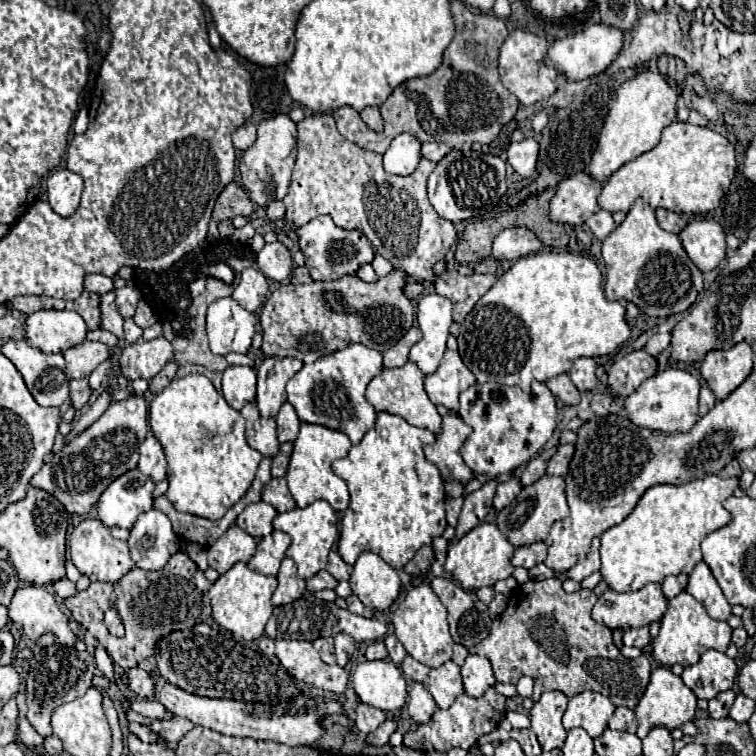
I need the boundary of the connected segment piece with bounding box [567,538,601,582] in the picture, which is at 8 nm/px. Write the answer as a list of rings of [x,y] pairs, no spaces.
[[[593,538],[593,544],[591,544],[589,554],[587,554],[579,564],[575,564],[575,566],[567,572],[569,578],[581,582],[583,578],[587,578],[589,574],[593,574],[593,572],[599,570],[599,566],[601,566],[601,562],[599,562],[599,546],[601,546],[599,538]]]

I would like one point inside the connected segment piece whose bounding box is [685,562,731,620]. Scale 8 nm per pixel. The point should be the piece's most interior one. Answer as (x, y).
(702, 586)

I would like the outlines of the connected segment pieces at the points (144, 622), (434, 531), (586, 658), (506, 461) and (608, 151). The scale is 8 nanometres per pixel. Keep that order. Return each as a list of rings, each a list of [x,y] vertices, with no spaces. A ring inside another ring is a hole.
[[[179,550],[157,572],[147,572],[135,566],[131,572],[127,572],[127,576],[123,576],[123,580],[115,584],[93,582],[87,590],[67,598],[65,606],[73,618],[109,652],[113,662],[129,670],[155,654],[155,644],[163,634],[193,628],[195,624],[211,618],[211,604],[207,600],[209,588],[211,582],[205,578],[205,574],[185,552]],[[109,608],[115,608],[121,616],[125,626],[125,636],[121,638],[113,636],[105,626],[103,616]]]
[[[377,412],[377,422],[363,440],[351,446],[345,458],[333,462],[333,472],[347,482],[351,492],[351,502],[343,514],[339,536],[339,556],[347,564],[355,564],[357,556],[369,550],[379,554],[389,566],[403,568],[421,546],[431,544],[433,538],[443,534],[447,526],[443,478],[439,468],[435,468],[435,464],[431,464],[423,454],[423,446],[431,442],[435,442],[435,434],[431,430],[411,426],[401,416],[393,416],[389,412]]]
[[[559,578],[529,580],[521,584],[517,590],[529,590],[529,594],[521,592],[511,596],[505,612],[493,622],[489,636],[477,646],[473,646],[475,654],[485,654],[491,660],[497,682],[517,684],[517,680],[525,674],[525,676],[531,676],[535,682],[535,700],[545,690],[559,690],[565,696],[575,696],[583,690],[591,690],[591,692],[609,696],[615,706],[627,706],[627,708],[637,706],[649,682],[649,672],[651,672],[649,660],[643,654],[635,660],[621,656],[619,648],[611,640],[611,628],[591,618],[591,608],[597,602],[597,596],[593,590],[579,590],[569,594],[563,590]]]
[[[533,382],[529,394],[519,386],[473,384],[461,392],[459,402],[459,416],[473,428],[459,454],[475,476],[485,476],[487,480],[529,462],[547,444],[557,426],[557,402],[543,382]]]
[[[641,70],[633,78],[623,82],[623,86],[617,92],[617,98],[611,104],[607,120],[601,128],[597,150],[591,158],[587,172],[595,180],[605,182],[625,162],[655,148],[659,144],[663,128],[667,128],[677,116],[675,112],[677,100],[679,100],[677,86],[665,74],[659,74],[653,70]]]

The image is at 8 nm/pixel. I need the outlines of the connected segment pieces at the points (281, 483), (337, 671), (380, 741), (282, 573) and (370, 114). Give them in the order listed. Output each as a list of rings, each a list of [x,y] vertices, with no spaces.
[[[271,478],[265,488],[263,488],[263,502],[271,504],[277,512],[287,512],[293,510],[297,504],[287,488],[285,478]]]
[[[275,640],[275,654],[281,666],[301,684],[309,684],[327,692],[343,694],[349,684],[349,674],[341,666],[323,664],[311,642],[305,640]]]
[[[387,718],[375,732],[371,732],[367,736],[367,742],[373,744],[373,746],[383,746],[389,742],[389,736],[397,730],[397,722],[393,718]]]
[[[285,558],[281,562],[279,574],[277,574],[279,586],[273,594],[273,606],[283,606],[283,604],[291,604],[295,602],[299,596],[303,596],[305,592],[305,580],[301,580],[295,572],[295,562],[291,558]]]
[[[375,106],[363,108],[361,118],[363,118],[363,122],[365,122],[371,130],[375,130],[375,132],[381,132],[381,130],[383,130],[383,118],[381,118],[381,114],[379,114],[379,108],[375,108]]]

